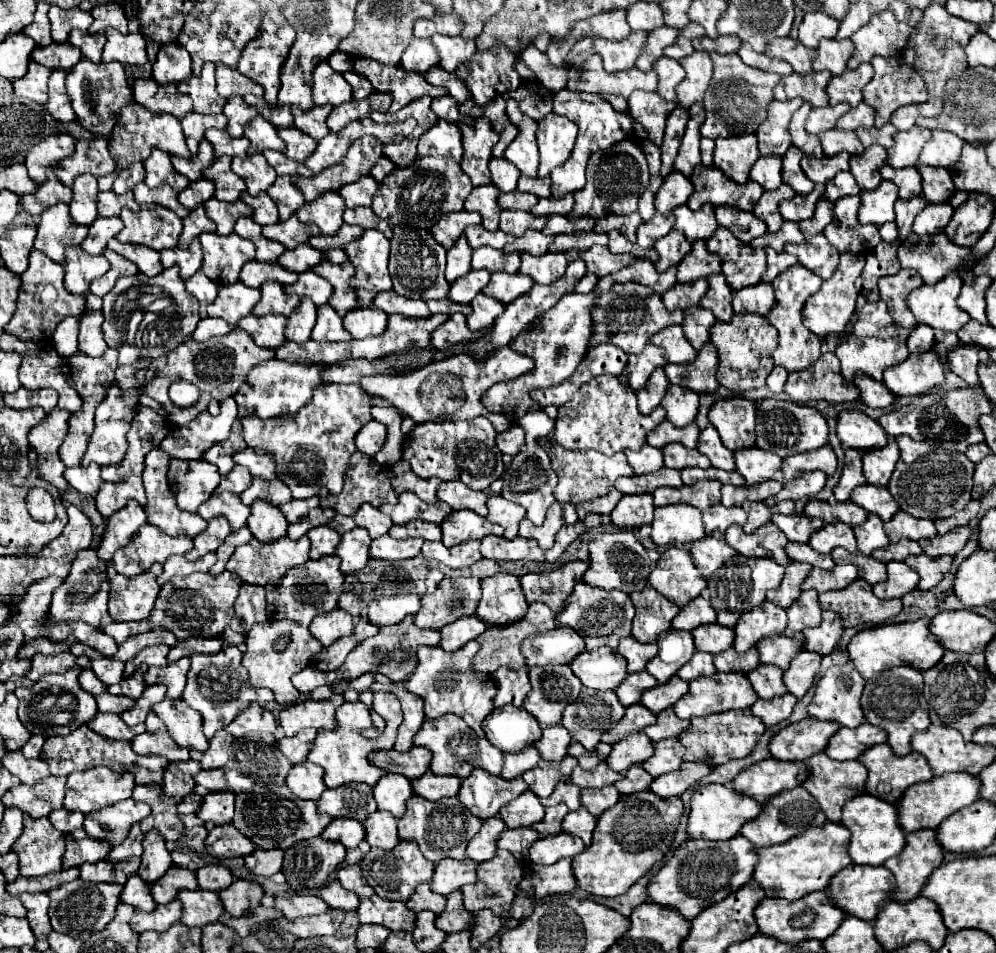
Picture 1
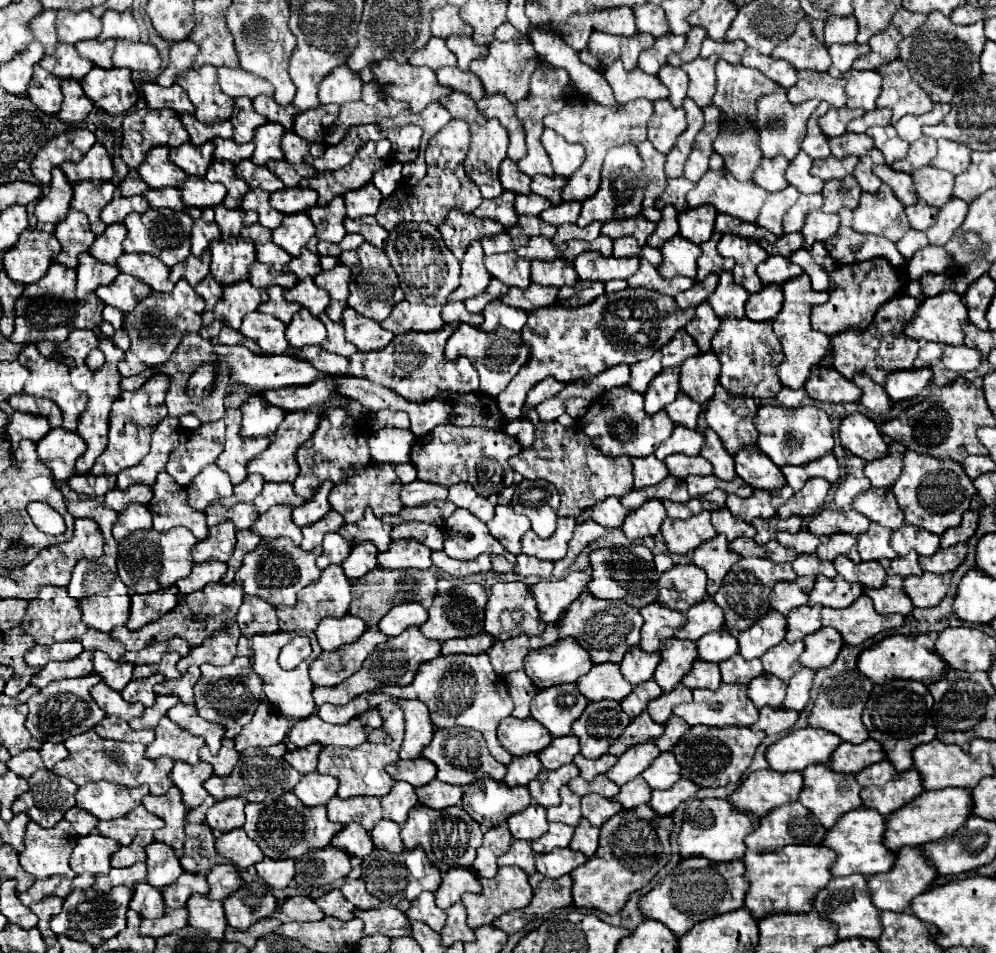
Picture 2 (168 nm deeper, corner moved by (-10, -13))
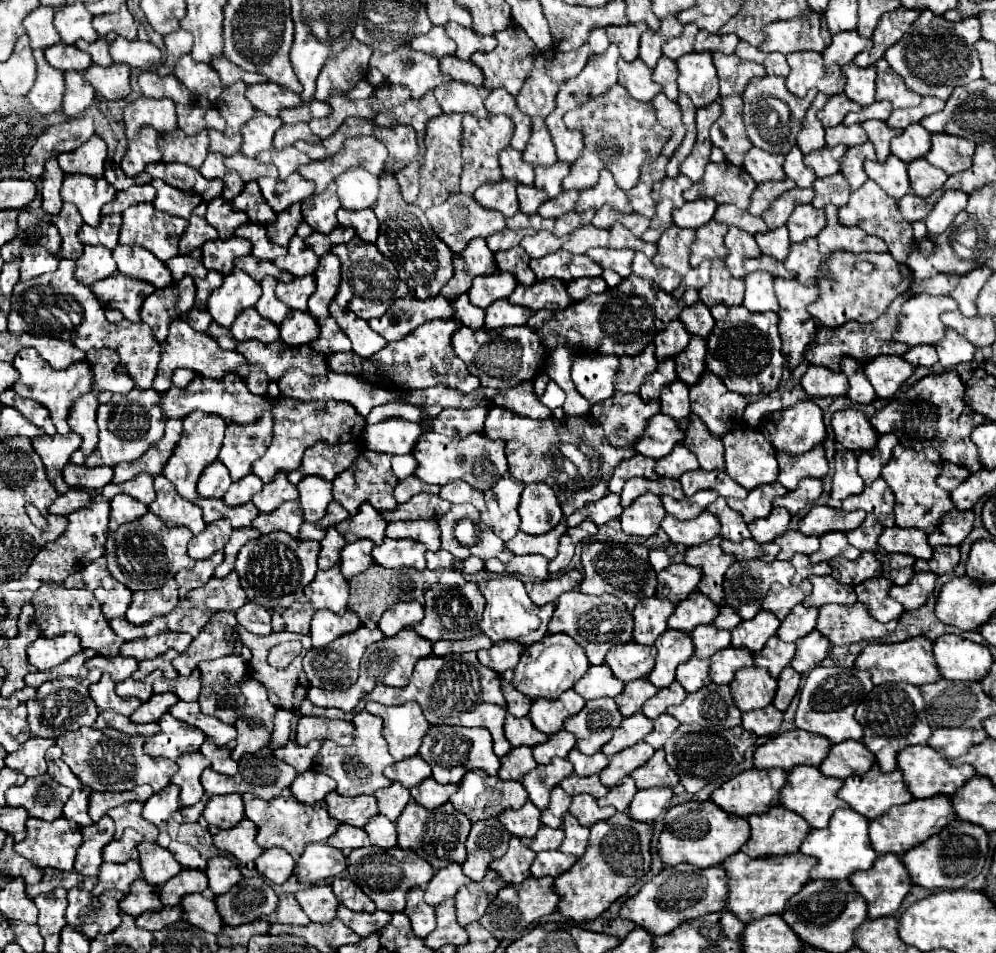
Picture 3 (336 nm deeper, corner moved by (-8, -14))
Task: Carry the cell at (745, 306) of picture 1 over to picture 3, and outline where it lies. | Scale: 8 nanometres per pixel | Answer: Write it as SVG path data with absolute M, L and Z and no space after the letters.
M750 272L744 278L746 296L744 306L750 312L778 312L778 300L774 298L774 276L768 272Z

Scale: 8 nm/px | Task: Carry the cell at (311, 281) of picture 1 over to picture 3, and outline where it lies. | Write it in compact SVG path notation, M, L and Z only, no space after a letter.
M302 276L302 278L294 278L290 284L278 284L276 286L276 296L278 300L282 300L286 306L294 308L294 310L302 310L308 312L308 298L310 294L314 294L314 276Z

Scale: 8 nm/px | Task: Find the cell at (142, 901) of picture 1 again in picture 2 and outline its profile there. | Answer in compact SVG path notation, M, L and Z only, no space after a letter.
M140 883L134 887L134 897L130 901L130 909L134 909L140 917L156 919L164 915L164 901L156 887L148 883Z

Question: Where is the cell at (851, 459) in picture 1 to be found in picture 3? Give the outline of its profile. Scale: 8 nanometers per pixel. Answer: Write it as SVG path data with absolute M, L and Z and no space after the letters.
M838 450L834 456L834 478L832 478L832 498L844 500L848 496L860 494L864 482L856 472L856 454L850 450Z

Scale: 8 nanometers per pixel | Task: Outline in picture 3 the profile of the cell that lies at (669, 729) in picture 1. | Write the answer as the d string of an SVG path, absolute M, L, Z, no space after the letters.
M662 714L654 720L654 730L644 738L644 742L648 742L650 746L654 746L656 750L660 750L664 746L664 742L672 736L672 732L678 728L680 724L676 722L676 718L672 718L670 714Z

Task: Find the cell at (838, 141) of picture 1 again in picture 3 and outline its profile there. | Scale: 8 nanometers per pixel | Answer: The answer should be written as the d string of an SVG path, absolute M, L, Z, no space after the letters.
M840 124L840 126L826 130L826 146L830 146L830 148L834 148L838 144L846 144L850 148L850 146L858 146L864 142L868 142L868 138L860 124L854 124L854 126Z

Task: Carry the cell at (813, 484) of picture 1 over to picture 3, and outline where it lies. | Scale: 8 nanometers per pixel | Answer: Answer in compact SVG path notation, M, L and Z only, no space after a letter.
M802 478L802 482L798 484L796 490L788 492L786 496L782 498L776 498L774 500L774 506L782 506L786 510L790 510L790 514L798 514L802 512L804 508L812 506L822 494L822 480L816 480L816 478Z

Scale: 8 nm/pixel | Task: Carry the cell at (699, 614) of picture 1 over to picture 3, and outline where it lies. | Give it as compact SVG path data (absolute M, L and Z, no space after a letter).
M692 592L686 600L682 600L676 606L674 614L668 620L668 628L690 634L698 626L714 624L718 610L720 610L720 606L714 604L710 598L706 598L702 592Z

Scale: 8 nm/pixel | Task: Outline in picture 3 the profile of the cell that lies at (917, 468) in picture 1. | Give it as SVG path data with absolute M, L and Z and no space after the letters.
M896 446L892 452L892 460L882 468L882 478L892 488L896 496L894 514L896 514L896 526L898 528L918 528L926 534L934 532L938 526L938 520L944 518L950 510L954 510L954 502L950 498L950 492L942 490L936 484L938 474L942 472L942 458L936 450L910 450L906 446Z

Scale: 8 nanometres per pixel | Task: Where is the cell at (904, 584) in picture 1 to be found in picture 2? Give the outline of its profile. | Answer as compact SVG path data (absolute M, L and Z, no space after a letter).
M888 575L884 581L884 587L880 589L864 589L864 593L874 601L874 609L880 615L892 615L892 613L900 613L900 615L908 615L914 607L912 601L908 601L908 595L902 589L902 577L892 577Z

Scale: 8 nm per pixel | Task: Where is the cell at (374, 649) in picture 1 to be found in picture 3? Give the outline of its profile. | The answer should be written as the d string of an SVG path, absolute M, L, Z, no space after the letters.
M404 628L400 630L396 636L392 638L384 638L376 644L370 644L366 648L366 654L362 656L362 666L360 666L360 676L358 680L348 688L348 690L318 690L318 688L310 688L308 690L308 700L314 706L324 706L324 708L340 708L344 712L350 712L366 694L370 694L370 690L374 690L374 686L378 682L386 684L386 686L406 686L410 680L410 674L414 670L414 664L420 658L426 658L432 654L432 642L422 638L420 634L416 634L412 628Z

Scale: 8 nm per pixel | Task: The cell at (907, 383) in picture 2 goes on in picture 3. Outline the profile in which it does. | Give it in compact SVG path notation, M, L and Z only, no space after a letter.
M878 356L864 364L864 372L880 398L892 398L912 376L914 366L910 366L900 356Z

